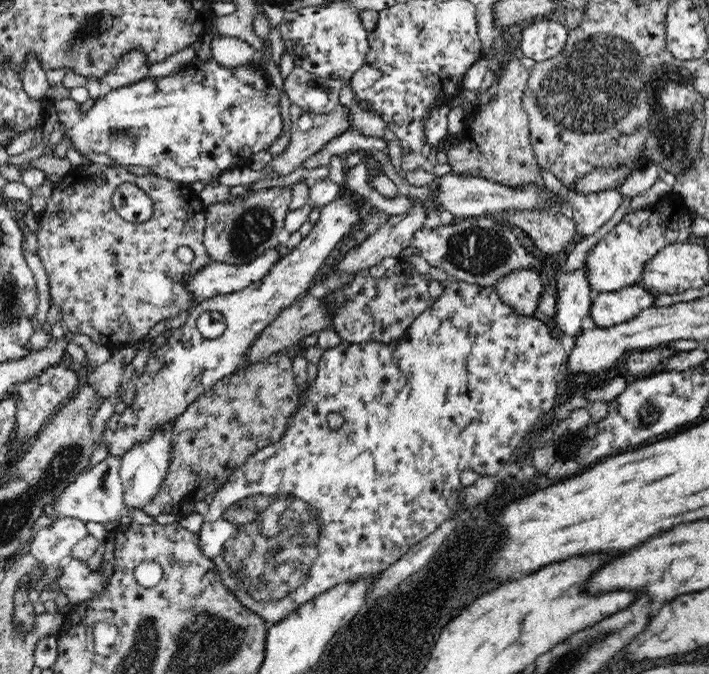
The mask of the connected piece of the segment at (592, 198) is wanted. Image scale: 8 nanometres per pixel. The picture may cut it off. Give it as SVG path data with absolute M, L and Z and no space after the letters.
M546 169L542 170L542 179L544 179L544 187L547 190L558 195L560 200L566 200L570 204L573 219L577 224L577 232L586 237L602 228L628 198L628 196L622 195L622 191L620 191L622 187L584 195L577 194L568 190L558 178L555 178Z

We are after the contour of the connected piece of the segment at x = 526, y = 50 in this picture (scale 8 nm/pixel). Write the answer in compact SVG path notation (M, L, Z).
M550 19L534 21L523 27L520 48L524 57L536 63L556 57L567 45L569 31L562 21Z

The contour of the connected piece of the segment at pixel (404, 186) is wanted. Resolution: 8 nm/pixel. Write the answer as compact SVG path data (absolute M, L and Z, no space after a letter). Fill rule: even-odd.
M375 150L372 156L375 156L375 159L381 162L383 172L386 172L386 175L388 175L387 178L396 184L396 187L400 190L400 194L406 195L408 198L412 198L416 204L413 204L413 207L404 214L391 215L391 217L384 222L378 230L376 230L376 232L372 232L372 234L370 234L368 238L364 238L360 244L348 247L343 256L332 264L330 272L322 276L322 280L327 279L334 273L336 273L338 277L345 277L352 273L358 274L361 270L369 269L371 266L378 264L382 259L388 257L399 258L400 254L402 254L402 250L410 244L412 236L414 236L414 232L416 232L416 230L420 230L420 228L424 226L424 218L426 218L426 214L424 213L424 204L431 204L434 206L432 199L430 199L431 189L429 186L412 186L412 184L409 184L406 179L402 180L402 178L396 174L396 170L394 170L394 167L390 162L388 152L385 150Z

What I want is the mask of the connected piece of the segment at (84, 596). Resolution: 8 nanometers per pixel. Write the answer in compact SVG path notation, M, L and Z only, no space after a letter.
M70 558L66 566L59 569L58 576L46 580L40 584L40 597L38 606L46 602L53 602L53 599L60 594L66 595L68 603L75 605L100 595L107 584L100 573L92 572L86 562Z

